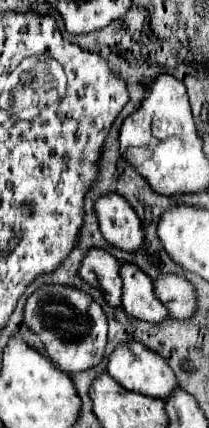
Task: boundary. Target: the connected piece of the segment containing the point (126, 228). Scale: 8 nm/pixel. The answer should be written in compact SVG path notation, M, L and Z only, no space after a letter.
M108 192L100 198L96 198L94 202L94 212L96 212L96 218L98 218L98 226L100 226L100 232L102 236L116 248L122 248L122 250L134 250L142 246L144 242L144 232L140 230L140 218L136 216L134 208L128 204L128 200L124 200L124 196L120 196L118 192Z

